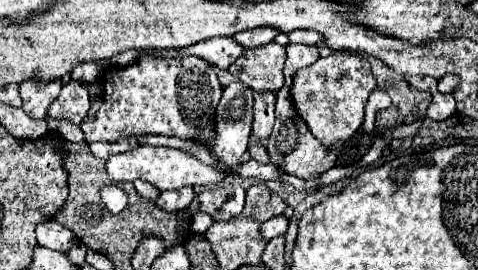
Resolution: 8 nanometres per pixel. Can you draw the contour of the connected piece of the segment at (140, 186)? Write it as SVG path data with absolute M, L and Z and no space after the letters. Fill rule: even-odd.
M137 179L134 181L134 185L136 186L138 195L144 197L144 199L148 199L148 201L156 201L158 195L160 195L160 191L154 185L150 185L150 183L146 183L144 180Z

